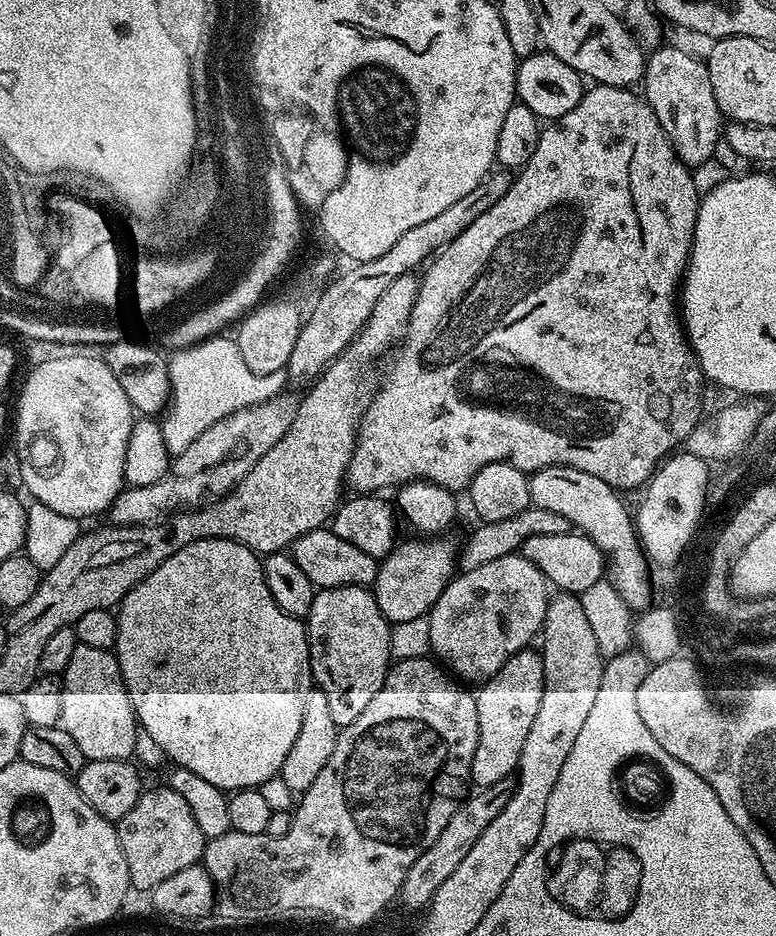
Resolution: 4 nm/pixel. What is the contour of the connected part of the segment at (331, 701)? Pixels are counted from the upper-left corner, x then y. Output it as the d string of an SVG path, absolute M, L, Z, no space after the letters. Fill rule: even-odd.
M338 586L337 588L319 589L310 602L310 614L306 618L308 630L308 649L310 650L310 666L315 687L326 694L326 703L330 706L330 714L334 717L337 729L350 726L370 706L374 694L384 688L386 674L394 657L390 650L390 623L383 616L375 601L375 594L371 587L359 588L350 586Z

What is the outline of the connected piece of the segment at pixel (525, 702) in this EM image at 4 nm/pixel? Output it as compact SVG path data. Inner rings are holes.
M526 647L514 654L504 663L502 670L498 670L498 674L481 683L480 692L475 693L478 706L478 746L474 750L470 780L477 789L489 788L509 779L520 761L526 734L530 734L530 725L542 702L544 685L543 655L539 651L532 651L531 647Z

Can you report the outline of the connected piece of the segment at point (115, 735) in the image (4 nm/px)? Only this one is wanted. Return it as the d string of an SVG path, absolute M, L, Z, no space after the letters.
M77 643L74 655L70 657L70 666L66 666L66 670L62 674L62 714L60 715L59 727L66 730L66 734L70 734L70 738L74 738L74 742L78 742L78 750L82 750L85 760L127 760L134 753L134 738L138 731L136 722L136 712L132 708L132 703L128 697L128 691L124 689L124 679L120 676L120 667L116 661L116 653L112 650L97 650L95 646L86 646Z

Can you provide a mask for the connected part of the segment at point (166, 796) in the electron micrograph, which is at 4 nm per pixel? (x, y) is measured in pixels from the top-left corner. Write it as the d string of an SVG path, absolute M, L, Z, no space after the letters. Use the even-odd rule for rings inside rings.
M161 786L141 791L138 802L118 821L115 821L118 842L122 842L122 854L126 854L126 866L130 885L144 894L151 893L158 882L166 882L170 874L186 870L186 866L201 863L205 839L189 804L173 788Z

